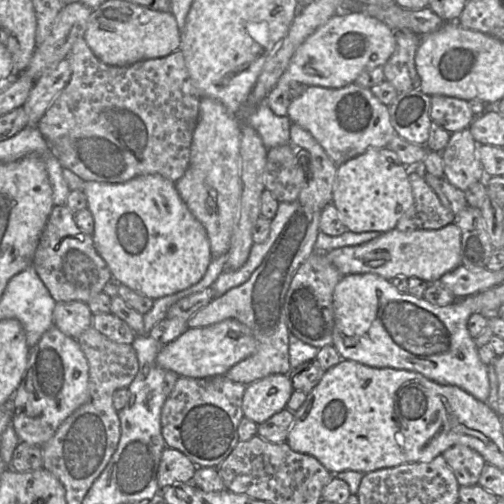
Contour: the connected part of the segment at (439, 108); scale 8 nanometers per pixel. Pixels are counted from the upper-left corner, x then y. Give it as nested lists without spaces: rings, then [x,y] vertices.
[[[443,95],[431,96],[430,117],[434,123],[449,133],[469,128],[476,117],[469,103],[455,97]]]

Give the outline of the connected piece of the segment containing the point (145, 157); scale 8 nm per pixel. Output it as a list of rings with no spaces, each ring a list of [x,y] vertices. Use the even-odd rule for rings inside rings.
[[[79,38],[72,46],[67,58],[71,65],[71,77],[38,123],[39,131],[47,140],[51,152],[58,159],[61,166],[73,171],[84,181],[123,183],[139,175],[159,174],[176,183],[189,166],[192,138],[199,119],[201,100],[190,78],[182,52],[178,49],[165,57],[142,60],[129,66],[111,66],[100,61],[89,48],[84,38]]]

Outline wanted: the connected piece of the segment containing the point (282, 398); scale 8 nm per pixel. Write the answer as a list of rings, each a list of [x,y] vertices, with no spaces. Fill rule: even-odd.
[[[274,374],[246,386],[242,410],[244,417],[261,424],[287,408],[294,388],[289,375]]]

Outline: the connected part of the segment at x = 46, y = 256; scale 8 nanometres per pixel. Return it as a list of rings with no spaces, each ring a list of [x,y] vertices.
[[[55,205],[39,239],[32,266],[56,302],[87,303],[103,291],[112,273],[95,248],[93,236],[78,227],[67,205]]]

